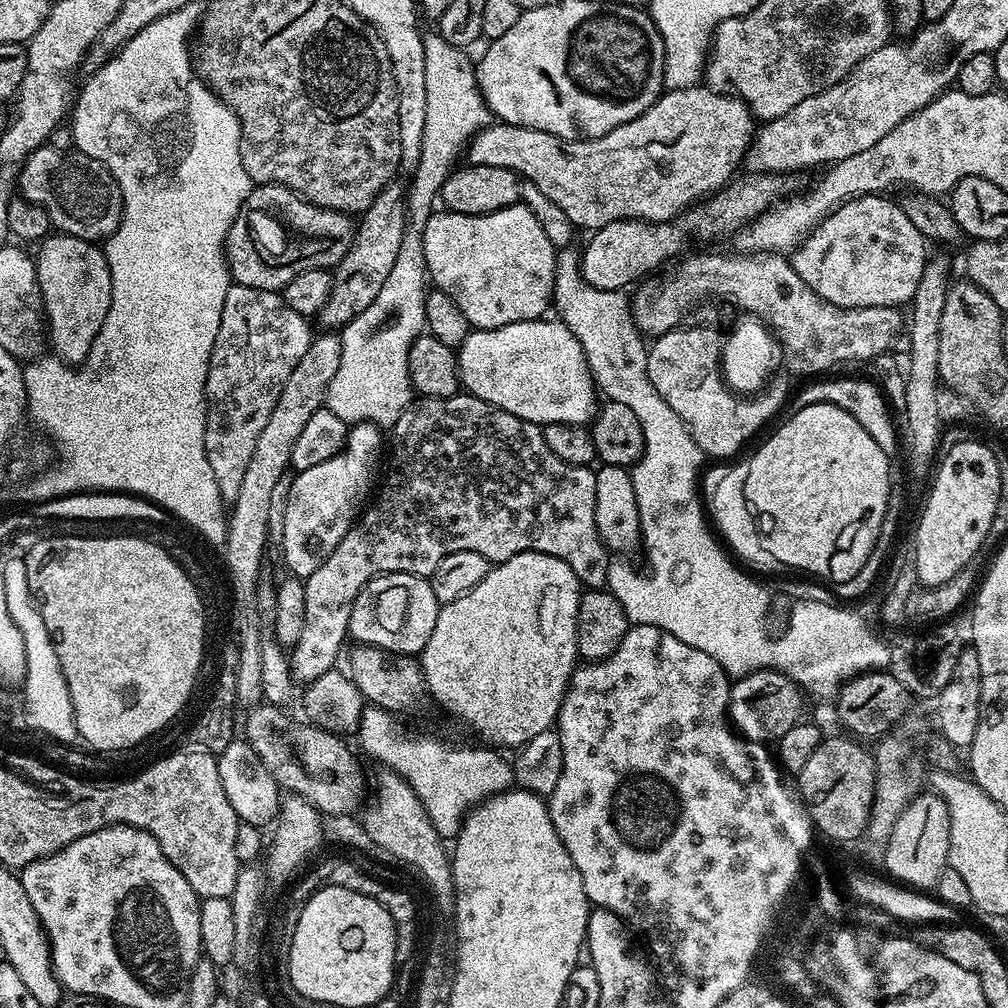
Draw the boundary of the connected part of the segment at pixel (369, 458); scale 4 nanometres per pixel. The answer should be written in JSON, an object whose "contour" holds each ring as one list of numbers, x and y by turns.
{"contour":[[353,424,344,449,334,454,334,458,326,458,326,462,310,470,295,473,286,503,285,534,279,545,293,577,307,578,314,574,334,554,338,542,346,538,373,495,383,452,385,455,386,436,378,425]]}

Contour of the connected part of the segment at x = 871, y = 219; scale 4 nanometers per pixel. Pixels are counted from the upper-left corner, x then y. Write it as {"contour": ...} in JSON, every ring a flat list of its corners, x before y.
{"contour":[[884,194,856,196,842,206,838,206,822,223,813,228,812,233,799,248,791,253,794,270,826,302,839,308,869,308,870,306,904,306,912,300,922,278,926,253,924,236,906,218,899,203]]}

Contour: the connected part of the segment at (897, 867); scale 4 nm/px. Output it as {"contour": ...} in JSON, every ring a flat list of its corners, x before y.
{"contour":[[931,790,921,791,908,803,906,810,902,810,894,830,888,836,886,847,883,871,893,881,913,890,935,889,938,878,949,867,950,810,946,808,944,799]]}

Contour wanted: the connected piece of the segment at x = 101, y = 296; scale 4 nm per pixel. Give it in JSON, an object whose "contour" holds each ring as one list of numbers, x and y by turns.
{"contour":[[52,234,39,243,35,264,53,353,73,366,83,363,110,308,112,279,103,249,77,236]]}

